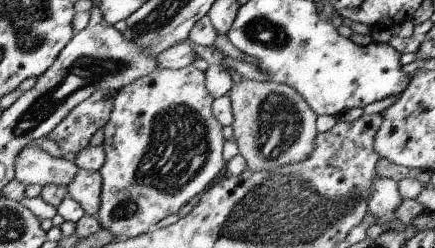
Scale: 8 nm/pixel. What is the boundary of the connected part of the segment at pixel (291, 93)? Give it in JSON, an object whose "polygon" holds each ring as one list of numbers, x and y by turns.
{"polygon":[[242,79,228,93,233,109,233,136,247,168,255,172,277,170,305,162,315,150,317,115,289,85]]}

